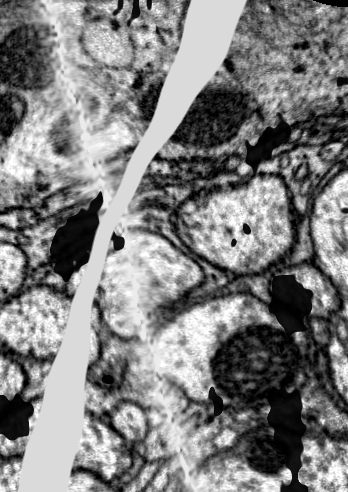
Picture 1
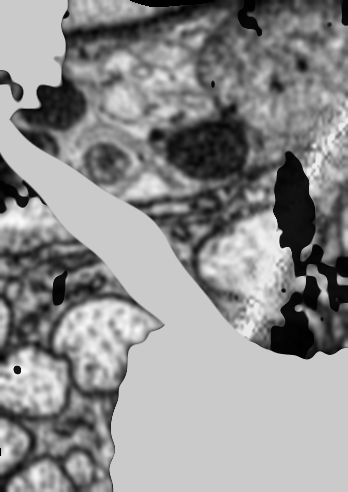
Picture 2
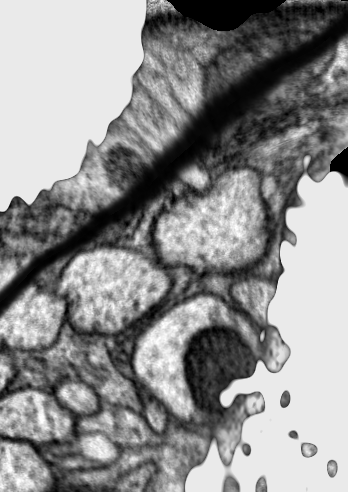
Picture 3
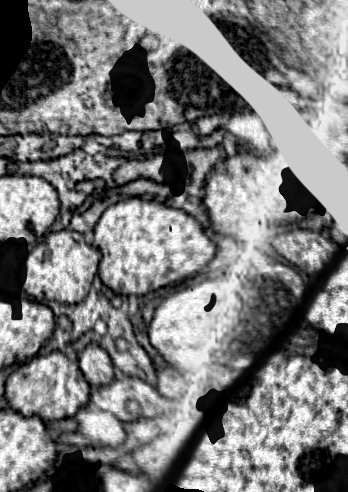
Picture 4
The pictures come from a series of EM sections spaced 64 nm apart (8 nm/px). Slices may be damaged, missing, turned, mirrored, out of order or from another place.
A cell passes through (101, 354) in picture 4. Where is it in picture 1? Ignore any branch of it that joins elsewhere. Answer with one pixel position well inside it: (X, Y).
(132, 422)

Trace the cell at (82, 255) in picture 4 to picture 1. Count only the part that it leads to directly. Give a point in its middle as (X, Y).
(42, 321)

